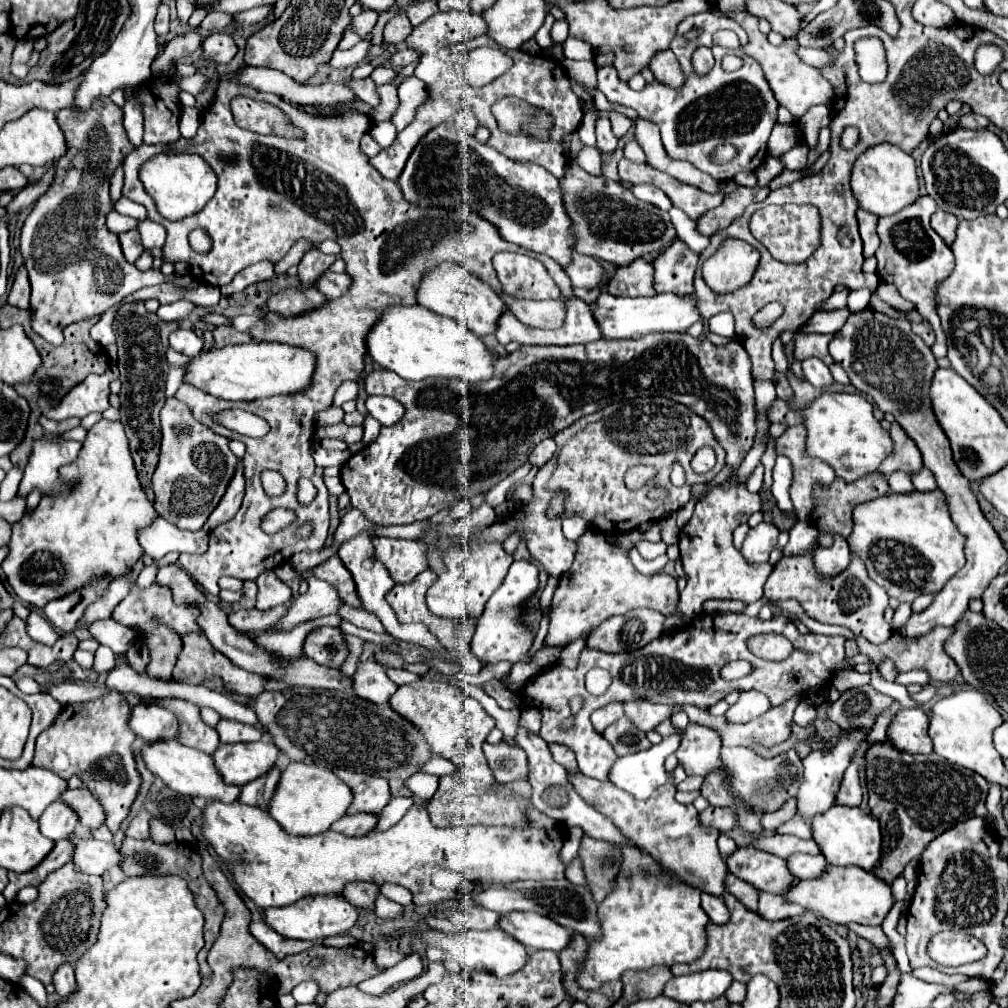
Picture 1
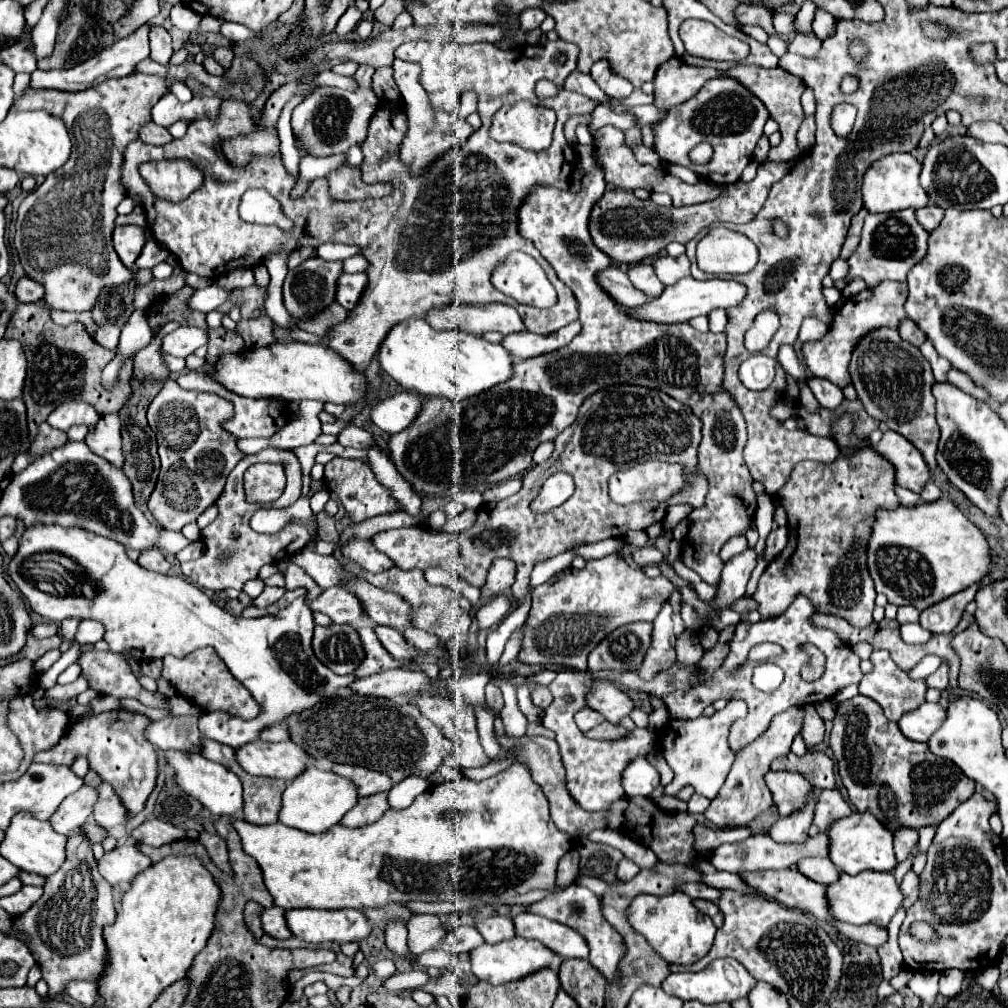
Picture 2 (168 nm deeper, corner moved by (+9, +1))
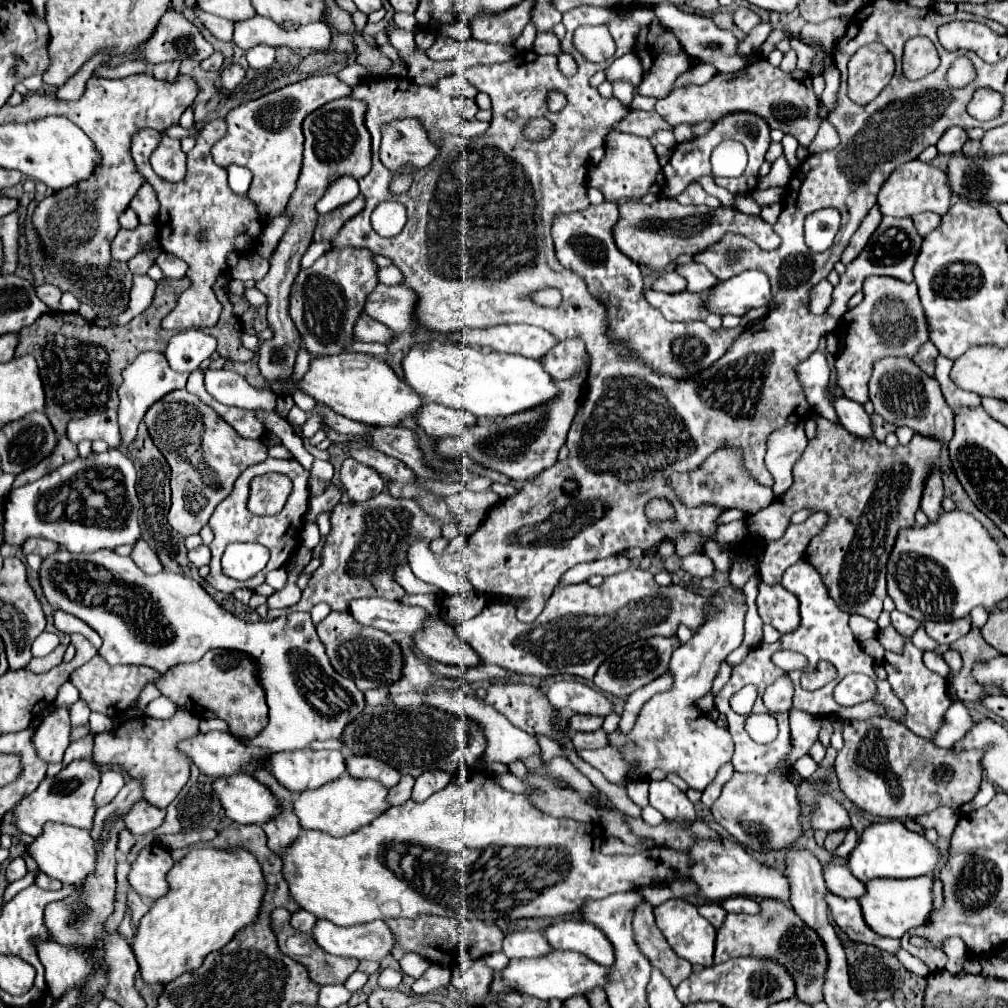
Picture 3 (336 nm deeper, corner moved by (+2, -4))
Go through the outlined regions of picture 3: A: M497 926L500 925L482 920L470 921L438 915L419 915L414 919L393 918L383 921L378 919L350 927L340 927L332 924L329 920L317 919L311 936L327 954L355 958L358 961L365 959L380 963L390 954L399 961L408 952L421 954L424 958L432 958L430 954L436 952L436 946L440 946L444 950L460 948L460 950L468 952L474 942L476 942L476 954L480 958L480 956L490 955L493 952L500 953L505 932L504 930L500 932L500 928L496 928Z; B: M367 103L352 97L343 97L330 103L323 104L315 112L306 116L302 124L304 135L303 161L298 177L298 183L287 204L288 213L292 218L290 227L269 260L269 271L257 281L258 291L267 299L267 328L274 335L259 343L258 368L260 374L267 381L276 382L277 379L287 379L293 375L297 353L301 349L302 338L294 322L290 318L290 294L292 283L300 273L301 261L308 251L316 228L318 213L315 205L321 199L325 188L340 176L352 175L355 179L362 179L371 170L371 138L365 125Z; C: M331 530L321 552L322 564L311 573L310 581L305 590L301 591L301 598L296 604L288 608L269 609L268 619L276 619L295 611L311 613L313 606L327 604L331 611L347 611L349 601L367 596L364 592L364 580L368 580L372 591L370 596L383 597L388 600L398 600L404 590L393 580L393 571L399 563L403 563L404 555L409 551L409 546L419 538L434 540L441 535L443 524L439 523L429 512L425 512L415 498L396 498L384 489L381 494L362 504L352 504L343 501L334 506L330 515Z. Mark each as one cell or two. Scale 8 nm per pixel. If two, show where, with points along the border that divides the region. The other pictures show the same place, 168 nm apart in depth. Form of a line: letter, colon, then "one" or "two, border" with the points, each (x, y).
A: two, border (383, 920), (391, 931), (394, 941), (391, 953)
B: one
C: one

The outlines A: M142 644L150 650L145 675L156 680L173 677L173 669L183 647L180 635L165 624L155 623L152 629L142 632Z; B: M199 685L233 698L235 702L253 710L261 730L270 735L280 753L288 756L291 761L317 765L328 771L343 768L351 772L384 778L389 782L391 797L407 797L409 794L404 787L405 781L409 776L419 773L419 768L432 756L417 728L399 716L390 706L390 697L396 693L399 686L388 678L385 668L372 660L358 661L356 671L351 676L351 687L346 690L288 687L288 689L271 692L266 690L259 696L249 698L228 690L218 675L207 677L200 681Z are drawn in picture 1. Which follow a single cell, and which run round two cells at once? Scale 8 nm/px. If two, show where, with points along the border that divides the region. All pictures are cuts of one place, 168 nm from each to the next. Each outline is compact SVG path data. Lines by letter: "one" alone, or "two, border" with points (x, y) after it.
A: one
B: two, border (350, 689), (357, 697), (367, 701), (388, 703)

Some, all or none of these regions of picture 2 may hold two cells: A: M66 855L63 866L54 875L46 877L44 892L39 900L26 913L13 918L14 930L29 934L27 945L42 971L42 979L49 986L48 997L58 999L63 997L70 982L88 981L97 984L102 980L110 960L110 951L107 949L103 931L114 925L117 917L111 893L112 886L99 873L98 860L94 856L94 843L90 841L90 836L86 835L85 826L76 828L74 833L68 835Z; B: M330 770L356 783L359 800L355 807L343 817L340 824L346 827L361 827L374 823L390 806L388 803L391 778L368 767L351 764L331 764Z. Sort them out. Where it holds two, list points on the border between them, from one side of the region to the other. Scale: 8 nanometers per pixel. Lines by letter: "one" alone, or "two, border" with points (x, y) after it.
A: one
B: two, border (388, 790), (382, 790), (359, 798)

